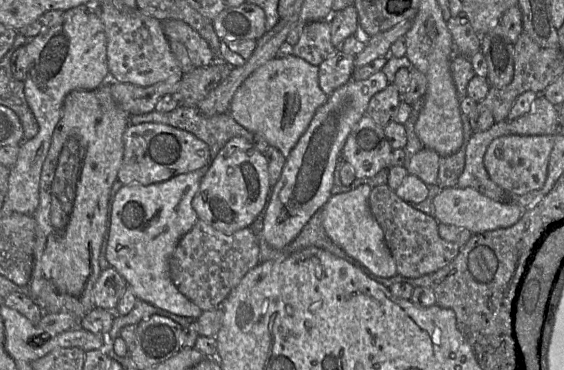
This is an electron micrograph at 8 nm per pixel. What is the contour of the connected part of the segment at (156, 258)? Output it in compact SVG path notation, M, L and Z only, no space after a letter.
M210 164L147 186L123 185L111 206L106 258L132 287L137 299L172 314L196 320L202 310L184 296L171 279L170 258L182 237L196 224L192 200Z

